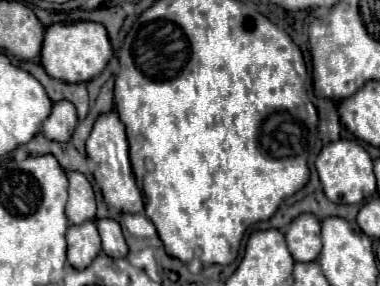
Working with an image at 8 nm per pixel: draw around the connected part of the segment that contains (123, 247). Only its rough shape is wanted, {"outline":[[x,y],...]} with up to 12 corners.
{"outline":[[97,220],[101,250],[125,258],[127,244],[115,220]]}

